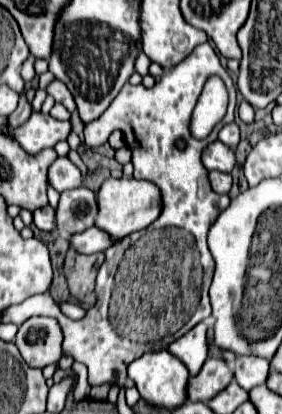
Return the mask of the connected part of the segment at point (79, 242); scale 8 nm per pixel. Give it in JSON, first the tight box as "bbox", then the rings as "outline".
{"bbox":[69,228,113,254],"outline":[[[87,228],[85,232],[73,234],[69,238],[69,244],[73,250],[81,254],[93,254],[93,252],[103,252],[105,248],[109,248],[113,240],[109,240],[109,236],[105,236],[105,232],[101,232],[99,228]]]}

